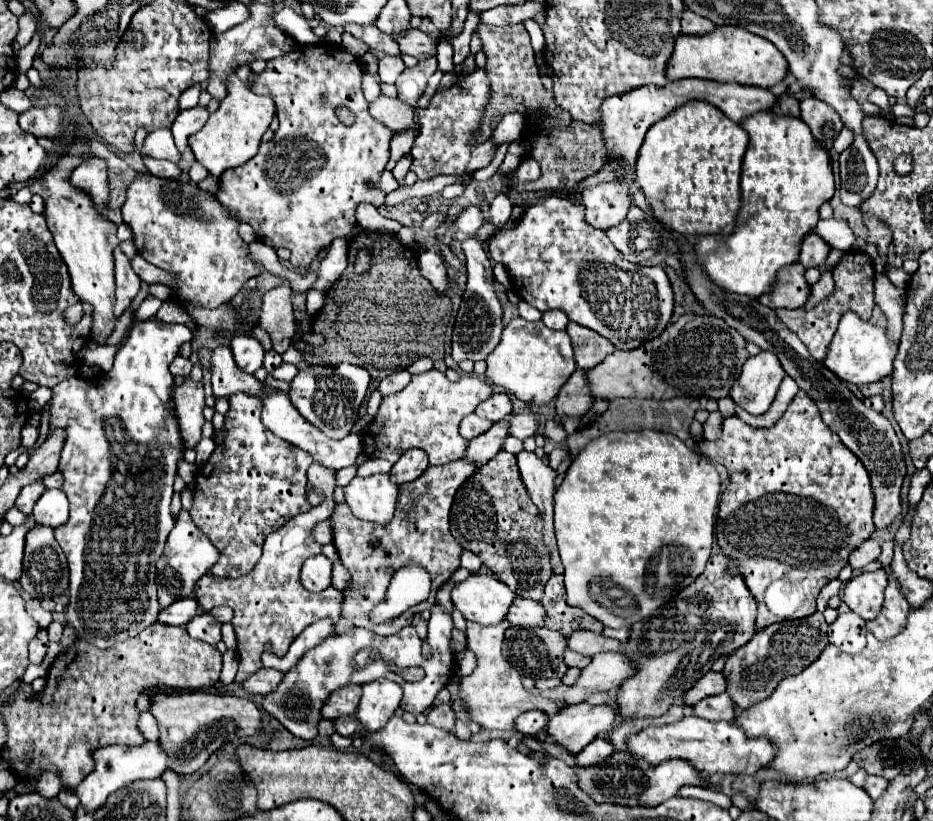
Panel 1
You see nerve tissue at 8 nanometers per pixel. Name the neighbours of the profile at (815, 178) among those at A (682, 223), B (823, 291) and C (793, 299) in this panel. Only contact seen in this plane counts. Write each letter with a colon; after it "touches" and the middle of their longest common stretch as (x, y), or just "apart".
A: touches (739, 189)
B: apart
C: touches (777, 279)

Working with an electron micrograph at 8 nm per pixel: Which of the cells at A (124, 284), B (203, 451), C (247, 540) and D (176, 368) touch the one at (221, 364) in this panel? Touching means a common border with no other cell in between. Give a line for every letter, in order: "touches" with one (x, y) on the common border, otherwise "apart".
A: apart
B: apart
C: touches (246, 392)
D: apart

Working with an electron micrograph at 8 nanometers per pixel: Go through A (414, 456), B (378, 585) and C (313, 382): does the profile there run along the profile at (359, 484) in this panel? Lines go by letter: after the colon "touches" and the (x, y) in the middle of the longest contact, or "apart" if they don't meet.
A: touches (391, 480)
B: touches (372, 521)
C: apart

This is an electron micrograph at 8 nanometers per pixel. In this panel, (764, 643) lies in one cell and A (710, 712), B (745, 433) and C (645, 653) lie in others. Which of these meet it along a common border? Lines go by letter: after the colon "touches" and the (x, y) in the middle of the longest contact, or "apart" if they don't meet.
A: touches (730, 697)
B: touches (786, 620)
C: touches (744, 643)

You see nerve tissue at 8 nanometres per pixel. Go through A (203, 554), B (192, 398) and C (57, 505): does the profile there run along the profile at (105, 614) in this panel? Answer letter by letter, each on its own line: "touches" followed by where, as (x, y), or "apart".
A: touches (156, 569)
B: touches (178, 427)
C: touches (68, 508)

